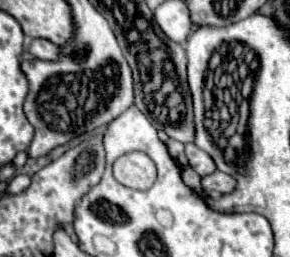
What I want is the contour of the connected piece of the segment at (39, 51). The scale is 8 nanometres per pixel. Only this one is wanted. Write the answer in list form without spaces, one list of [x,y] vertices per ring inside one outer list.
[[[35,39],[31,45],[31,55],[35,55],[37,59],[43,59],[43,61],[55,61],[59,57],[59,53],[61,53],[61,49],[45,39]]]

